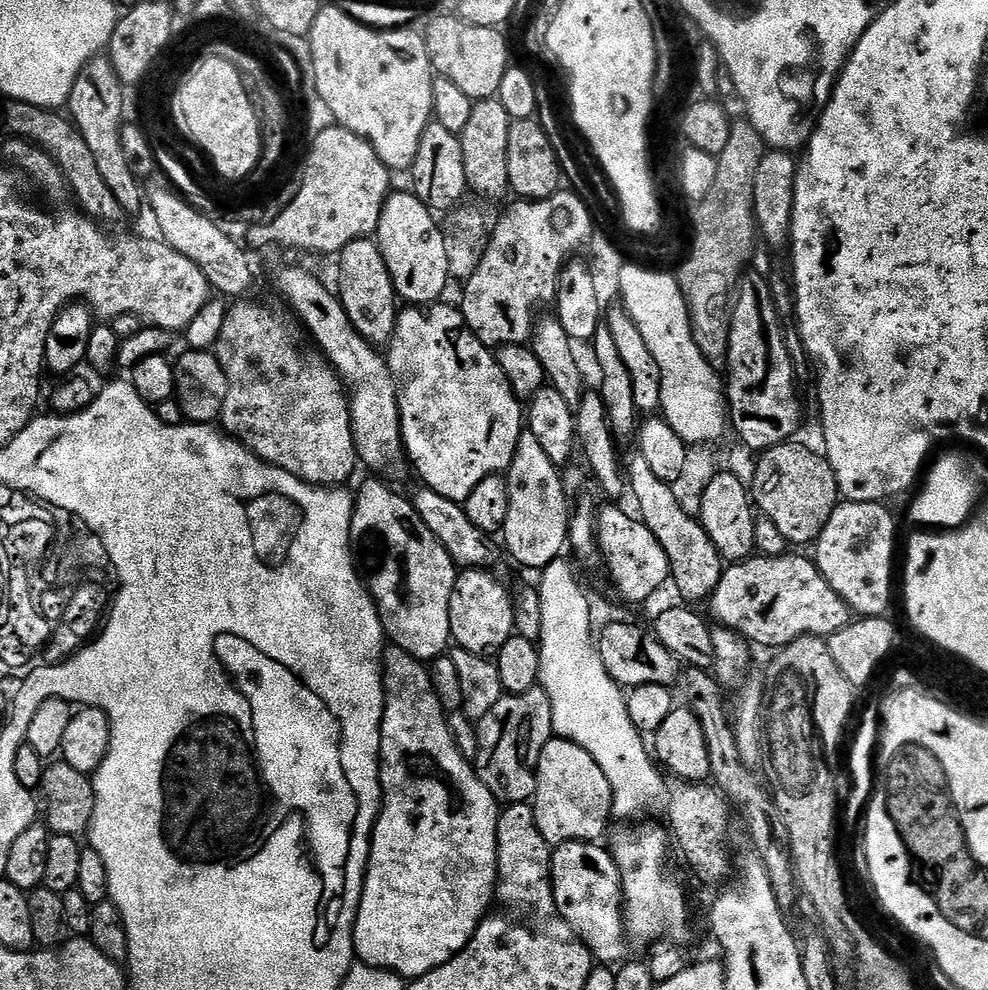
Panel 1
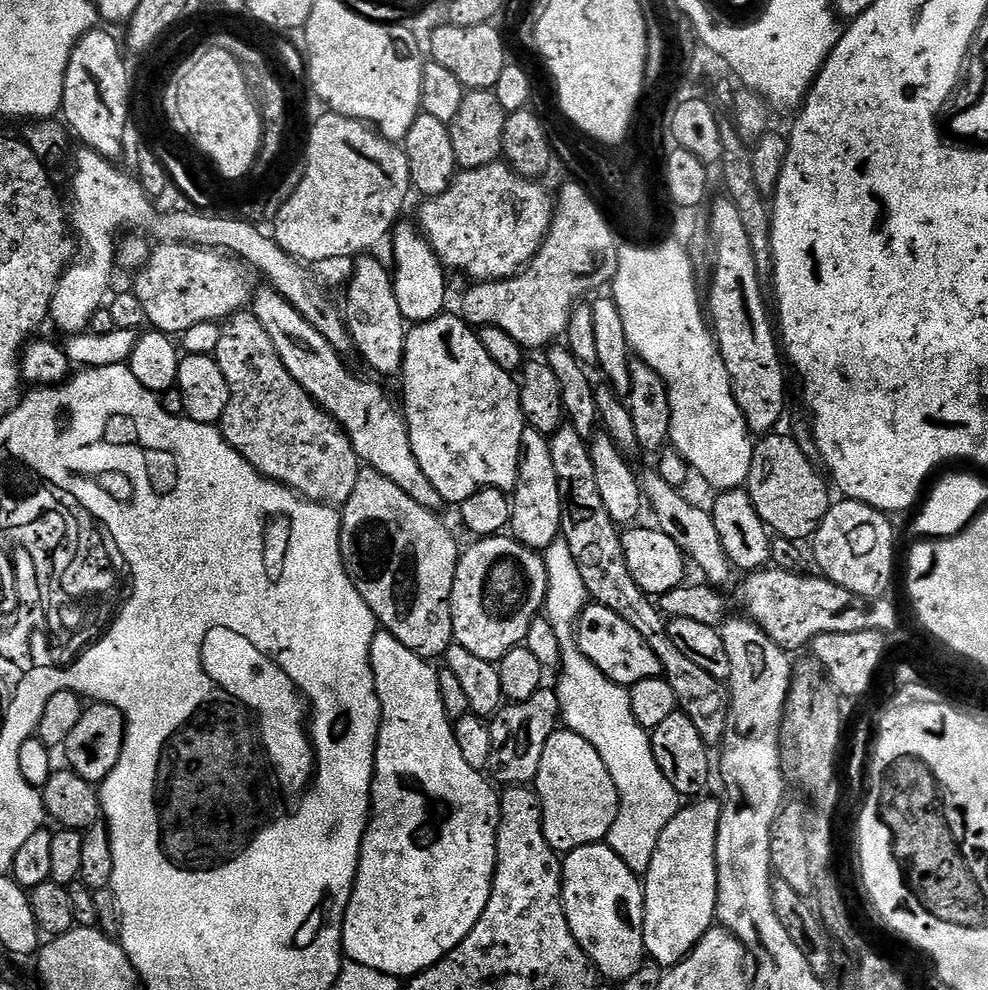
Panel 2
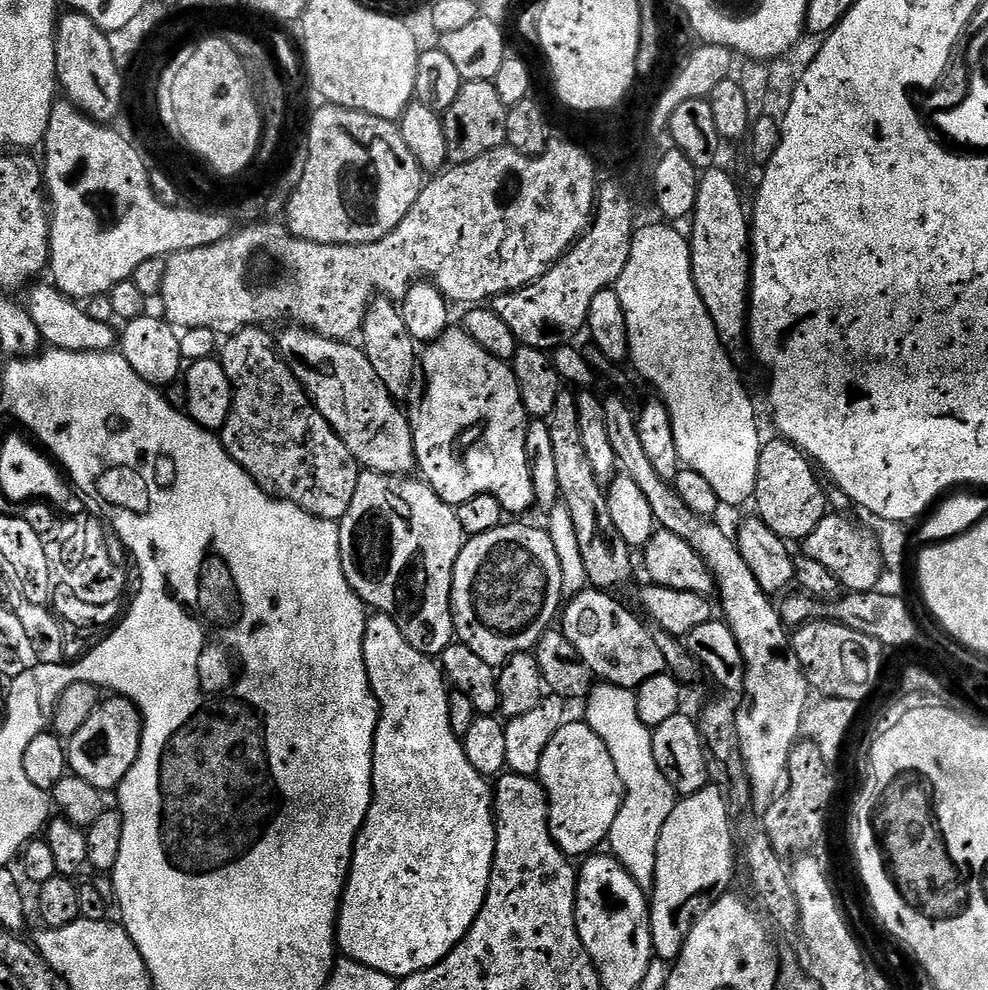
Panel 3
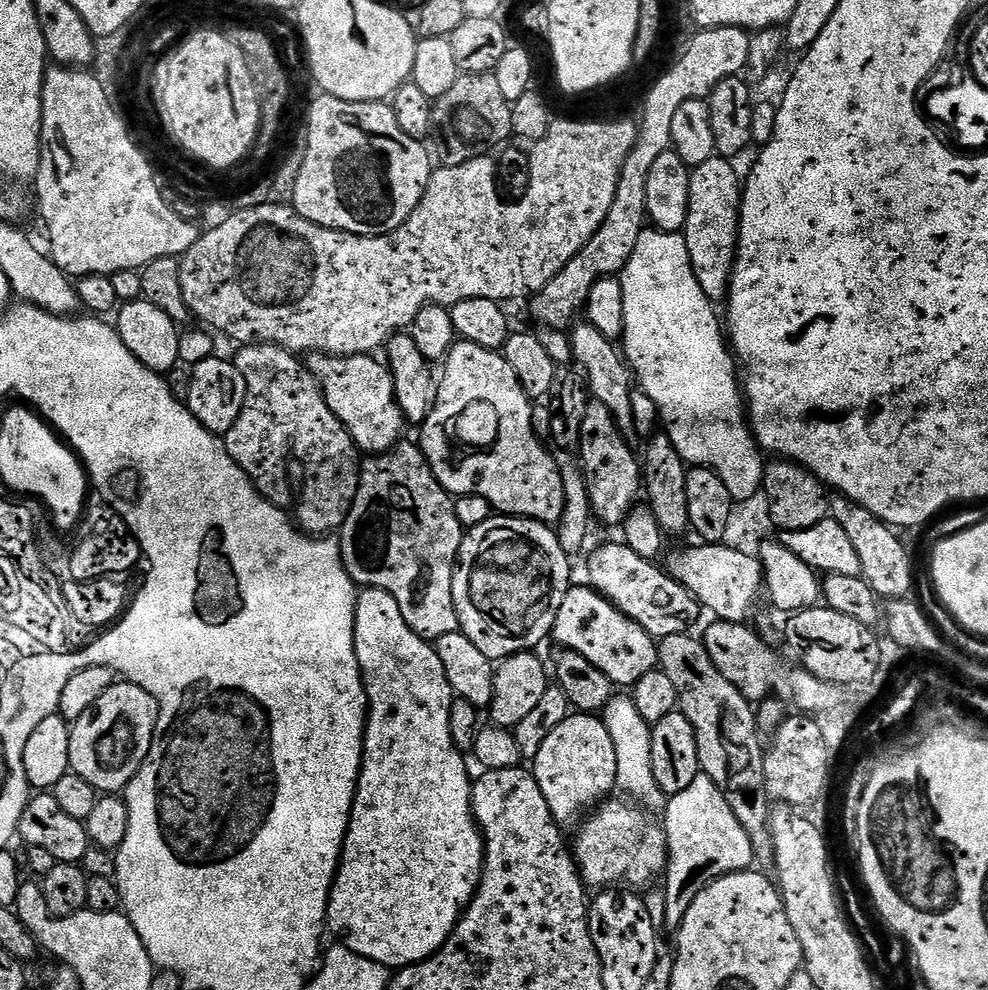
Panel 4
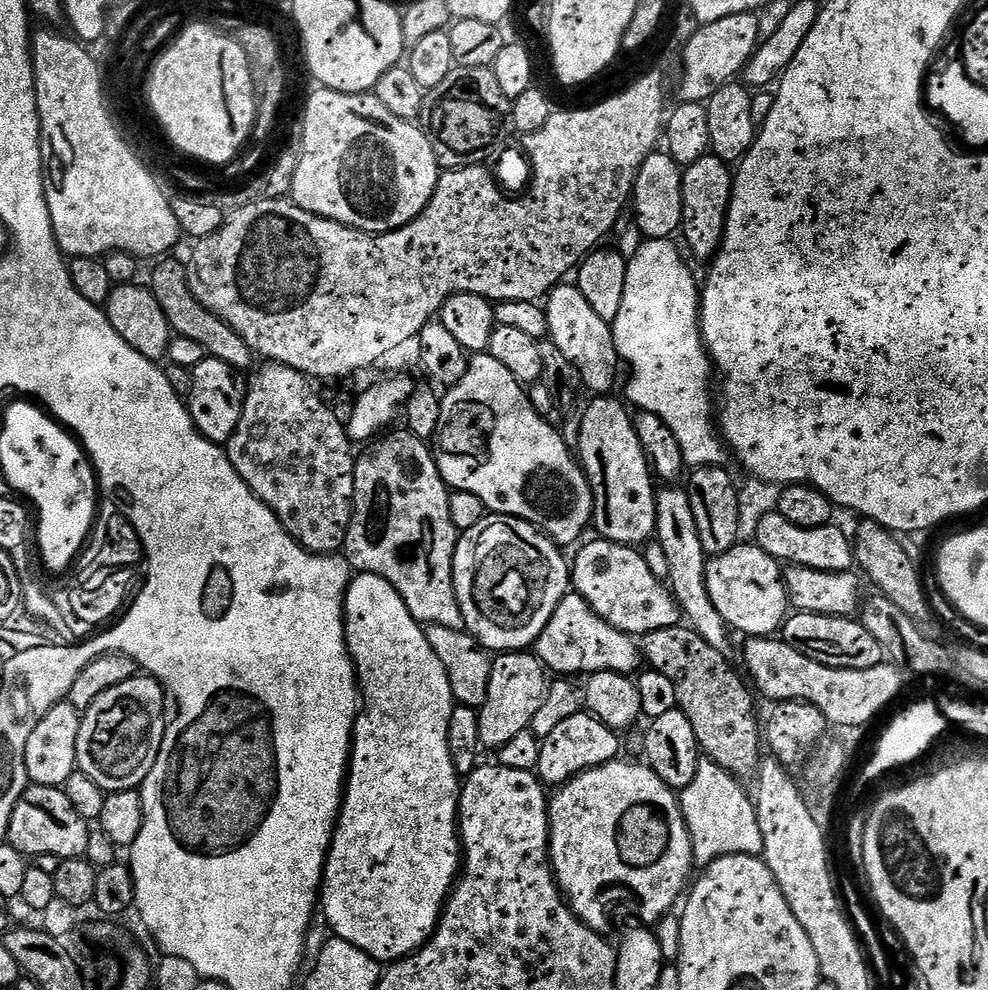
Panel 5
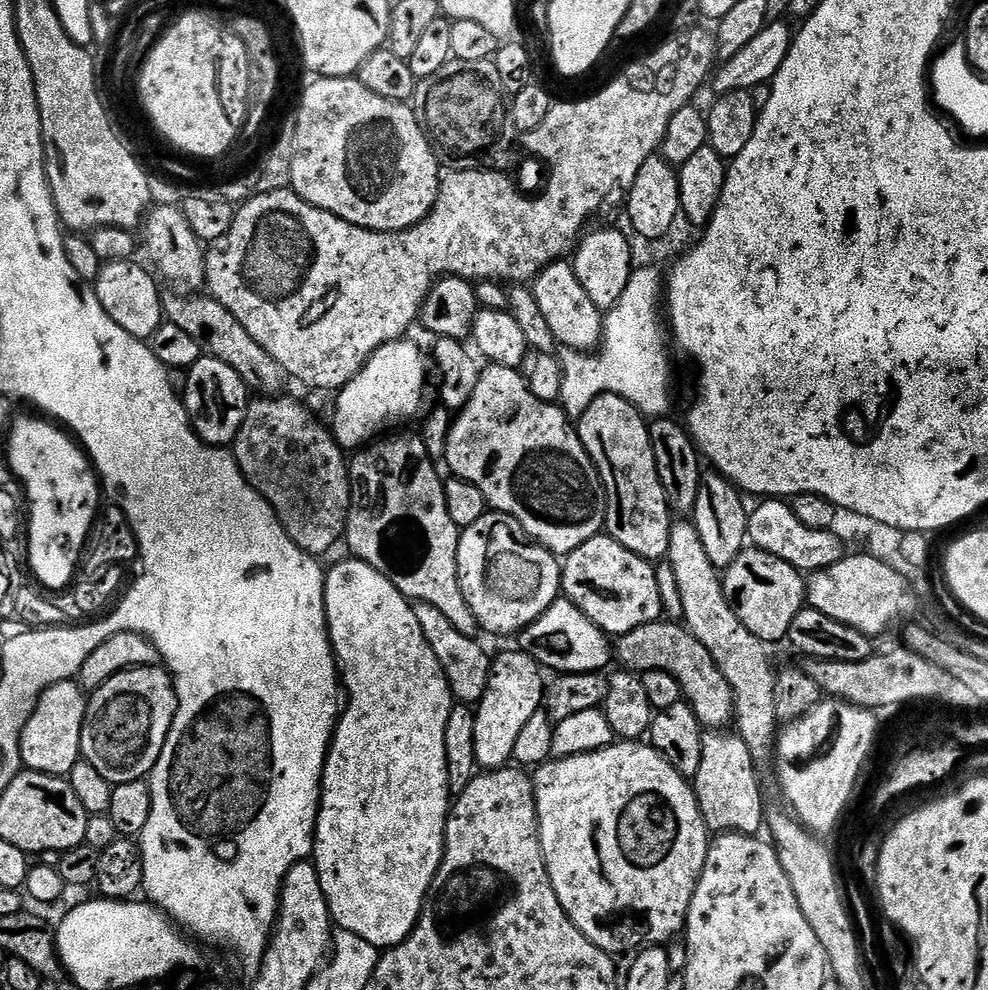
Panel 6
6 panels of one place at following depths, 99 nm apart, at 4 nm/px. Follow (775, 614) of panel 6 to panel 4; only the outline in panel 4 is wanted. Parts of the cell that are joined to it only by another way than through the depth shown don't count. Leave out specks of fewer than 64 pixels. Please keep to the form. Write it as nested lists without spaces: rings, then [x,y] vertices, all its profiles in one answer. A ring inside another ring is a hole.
[[[701,543],[700,548],[680,548],[677,552],[669,551],[668,564],[666,571],[668,575],[674,577],[690,594],[698,601],[701,609],[713,612],[716,620],[729,620],[735,624],[743,624],[749,618],[752,607],[756,604],[756,599],[762,596],[762,589],[765,587],[764,568],[760,565],[757,557],[746,557],[736,550],[728,549],[725,544],[706,544]]]

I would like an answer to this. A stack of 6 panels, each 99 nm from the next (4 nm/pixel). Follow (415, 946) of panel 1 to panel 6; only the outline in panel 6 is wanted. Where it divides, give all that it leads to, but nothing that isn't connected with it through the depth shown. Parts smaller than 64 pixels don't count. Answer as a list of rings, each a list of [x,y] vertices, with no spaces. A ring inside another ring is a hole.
[[[355,558],[347,559],[338,561],[332,569],[329,567],[324,578],[328,637],[332,643],[332,653],[336,655],[338,676],[346,693],[346,703],[337,719],[336,730],[332,734],[332,745],[328,747],[328,757],[324,763],[320,783],[320,812],[316,815],[316,838],[312,842],[311,859],[318,870],[322,894],[326,894],[326,906],[332,915],[333,925],[342,930],[350,930],[350,934],[358,934],[358,938],[370,942],[370,946],[387,950],[398,946],[414,930],[426,894],[444,857],[444,831],[448,825],[450,811],[446,774],[446,722],[450,722],[454,697],[438,658],[434,658],[434,650],[430,650],[430,642],[426,642],[426,634],[422,634],[422,626],[418,626],[415,607],[385,576],[378,574],[374,566]]]

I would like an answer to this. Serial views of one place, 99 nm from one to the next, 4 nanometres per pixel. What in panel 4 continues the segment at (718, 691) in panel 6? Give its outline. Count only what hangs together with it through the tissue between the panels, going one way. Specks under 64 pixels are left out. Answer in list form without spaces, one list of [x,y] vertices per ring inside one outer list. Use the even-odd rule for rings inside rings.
[[[674,634],[659,641],[659,671],[674,682],[678,690],[678,710],[694,726],[694,738],[698,742],[700,771],[709,776],[722,790],[734,818],[742,824],[742,830],[750,838],[752,855],[761,869],[772,870],[776,866],[774,838],[772,837],[773,805],[767,792],[764,777],[765,745],[760,745],[762,729],[756,722],[757,709],[729,682],[706,654],[703,643],[692,634]]]

